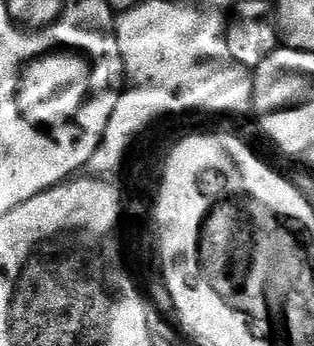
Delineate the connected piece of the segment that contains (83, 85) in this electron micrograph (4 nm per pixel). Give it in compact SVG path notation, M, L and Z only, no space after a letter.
M58 50L32 60L25 65L21 73L21 85L17 87L17 105L23 118L45 130L70 123L89 98L90 71L86 57L69 50Z

